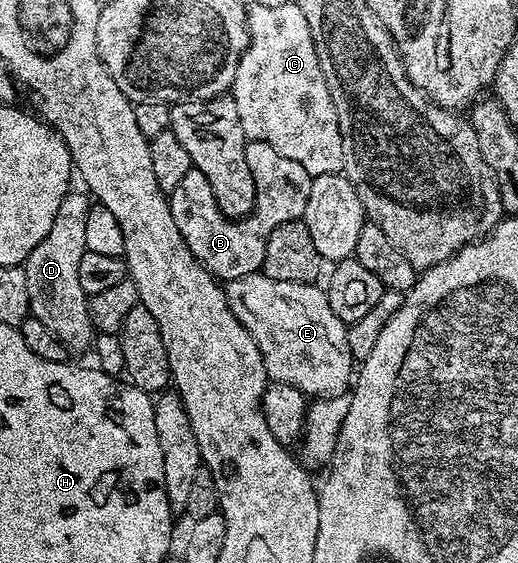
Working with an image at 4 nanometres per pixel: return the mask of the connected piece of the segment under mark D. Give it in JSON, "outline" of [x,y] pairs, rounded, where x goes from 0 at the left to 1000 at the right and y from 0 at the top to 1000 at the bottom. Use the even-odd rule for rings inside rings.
{"outline":[[[131,337],[118,366],[110,369],[110,385],[102,385],[95,414],[79,421],[79,435],[71,435],[71,442],[56,449],[52,465],[42,469],[56,499],[58,565],[79,570],[79,577],[87,577],[131,625],[160,623],[166,616],[170,622],[180,609],[180,583],[168,547],[172,528],[164,513],[156,513],[149,487],[156,456],[170,446],[164,435],[164,398],[180,361],[166,337],[151,337]]]}

